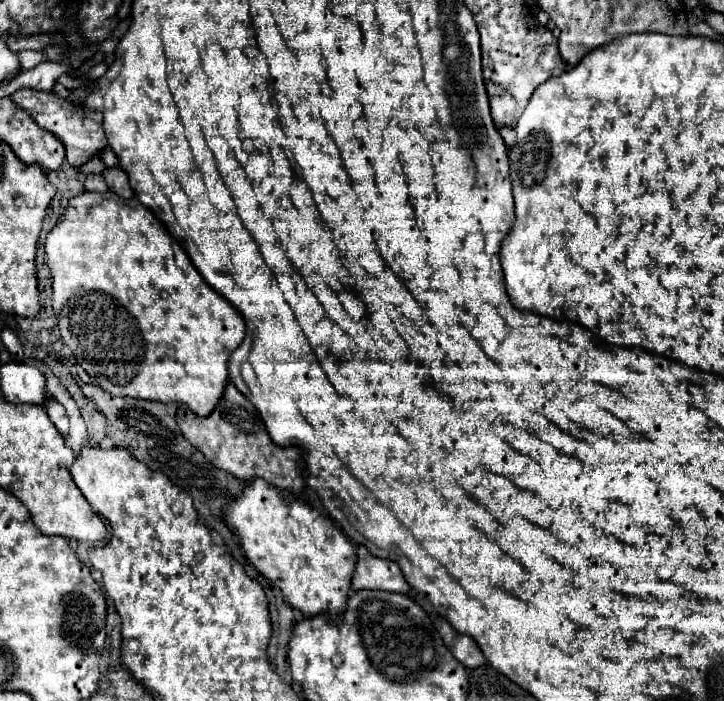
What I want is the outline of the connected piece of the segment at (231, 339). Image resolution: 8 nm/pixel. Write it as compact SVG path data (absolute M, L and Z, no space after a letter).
M82 192L80 196L74 196L68 206L64 208L62 216L58 218L56 226L48 232L44 240L44 260L52 276L52 308L58 318L58 328L62 334L62 342L74 352L76 362L88 372L90 378L96 378L94 384L98 384L102 390L110 392L112 396L132 396L142 400L156 400L156 402L178 402L186 404L194 414L208 416L218 398L224 392L226 380L228 380L228 368L226 362L230 354L238 348L238 344L244 340L244 320L238 314L236 308L232 308L220 294L216 294L206 280L196 272L192 260L188 260L188 254L182 250L182 246L168 234L164 224L144 206L134 206L132 202L116 196L114 192Z

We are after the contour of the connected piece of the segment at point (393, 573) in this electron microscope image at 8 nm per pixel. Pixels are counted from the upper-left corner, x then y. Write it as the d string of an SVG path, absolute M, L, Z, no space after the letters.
M358 548L358 564L352 578L352 590L386 590L406 594L410 590L406 578L402 576L394 560L384 560L368 552L368 548Z

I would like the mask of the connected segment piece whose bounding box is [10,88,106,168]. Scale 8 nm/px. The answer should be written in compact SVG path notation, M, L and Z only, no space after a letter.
M20 88L10 98L18 108L28 112L42 130L52 132L64 144L66 162L72 164L74 168L84 164L88 158L92 158L94 154L98 154L106 146L106 136L104 136L104 130L102 130L102 114L100 112L80 110L80 108L72 106L68 100L58 98L54 92L46 94L46 92L38 92L38 90Z

